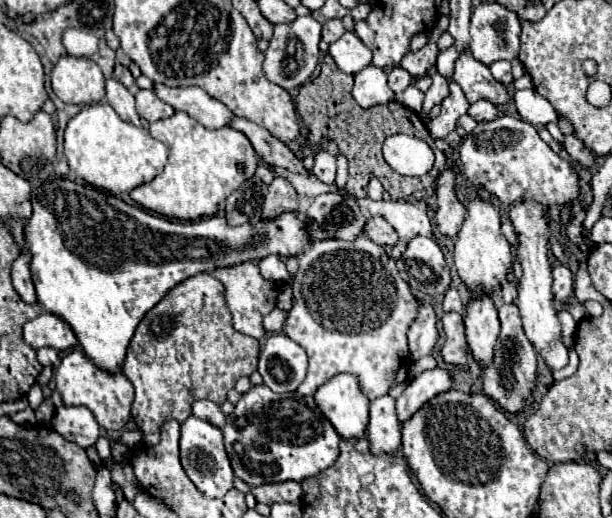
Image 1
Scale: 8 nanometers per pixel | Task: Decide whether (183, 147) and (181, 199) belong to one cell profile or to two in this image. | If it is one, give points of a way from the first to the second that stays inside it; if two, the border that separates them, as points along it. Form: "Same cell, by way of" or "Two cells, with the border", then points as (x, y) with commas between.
Same cell, by way of (178, 173)

